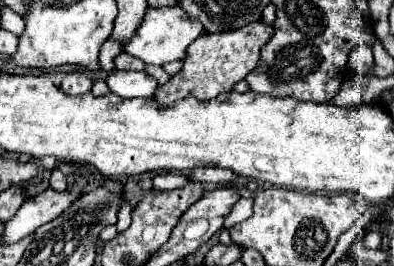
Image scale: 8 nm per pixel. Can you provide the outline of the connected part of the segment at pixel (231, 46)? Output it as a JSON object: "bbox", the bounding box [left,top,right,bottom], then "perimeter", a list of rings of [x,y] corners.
{"bbox":[154,21,274,105],"perimeter":[[[254,21],[252,25],[226,31],[226,33],[200,35],[186,53],[186,63],[182,67],[182,73],[174,75],[170,83],[158,87],[158,93],[154,95],[154,99],[162,105],[170,105],[188,95],[200,101],[210,101],[224,91],[232,91],[232,87],[238,81],[242,81],[248,73],[254,71],[254,67],[260,61],[260,49],[270,41],[272,35],[274,35],[274,25],[268,25],[264,21]]]}

